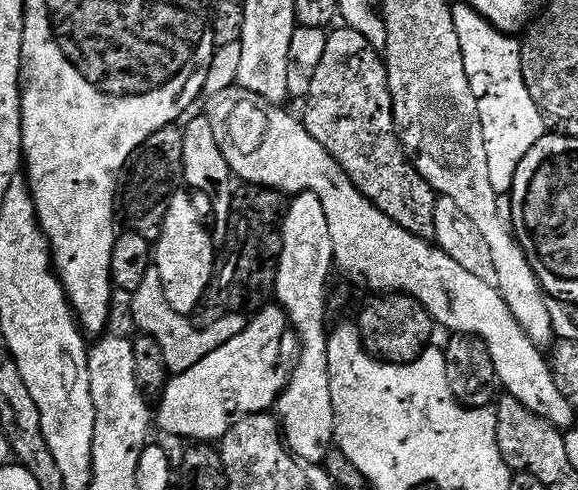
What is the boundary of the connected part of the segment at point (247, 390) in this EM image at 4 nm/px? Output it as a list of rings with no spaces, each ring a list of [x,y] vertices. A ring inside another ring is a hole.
[[[266,303],[264,306],[258,307],[256,311],[252,313],[249,325],[246,326],[242,332],[234,334],[230,340],[222,339],[218,343],[216,348],[213,348],[209,354],[203,357],[202,360],[197,360],[195,366],[191,366],[186,372],[178,372],[170,375],[163,391],[160,393],[157,408],[155,404],[155,424],[159,426],[165,432],[170,432],[173,436],[191,436],[191,440],[195,442],[217,442],[220,441],[235,423],[235,418],[240,417],[242,414],[252,414],[255,412],[265,412],[266,410],[272,409],[277,403],[277,397],[280,396],[281,391],[285,388],[285,381],[287,379],[286,373],[281,373],[281,339],[285,336],[285,328],[287,332],[287,317],[284,308],[278,306],[276,303]]]

